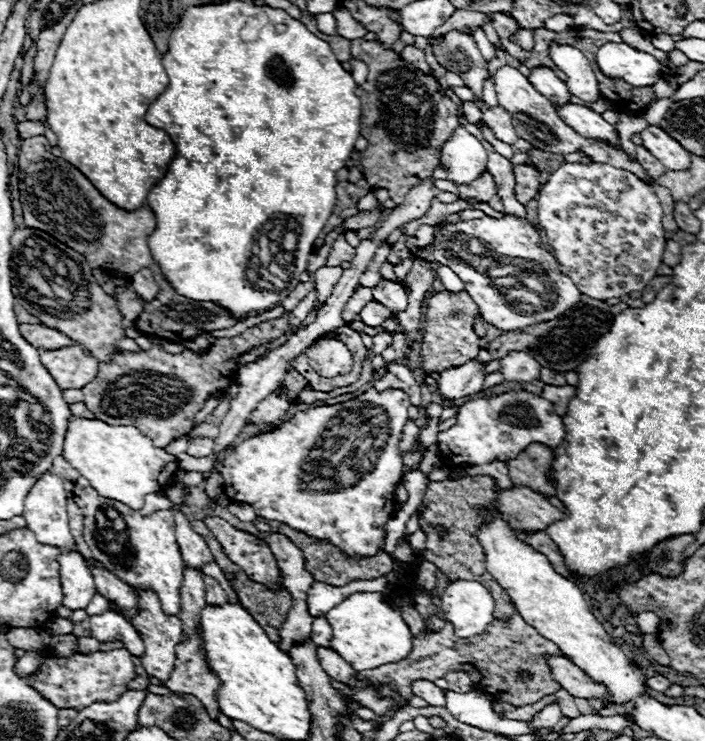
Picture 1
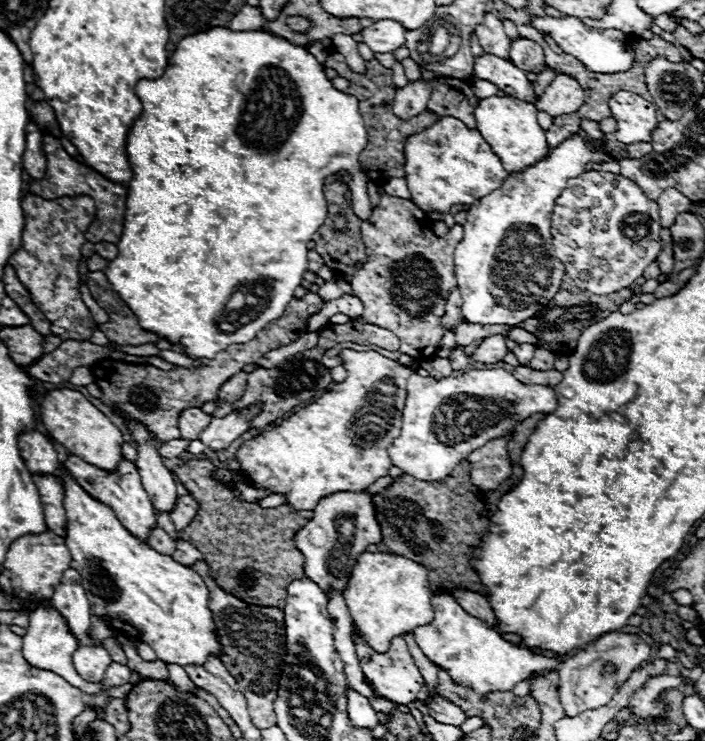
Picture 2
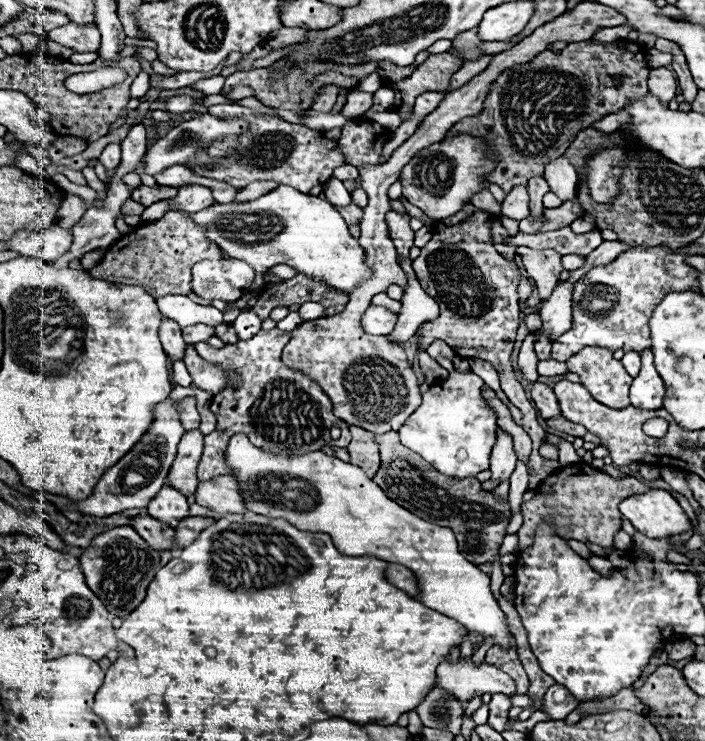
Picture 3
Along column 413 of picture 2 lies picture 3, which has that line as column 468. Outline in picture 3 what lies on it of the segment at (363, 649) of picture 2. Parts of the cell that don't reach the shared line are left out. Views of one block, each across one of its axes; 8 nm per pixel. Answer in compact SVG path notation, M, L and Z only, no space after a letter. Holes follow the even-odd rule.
M450 658L442 660L436 668L436 684L434 688L442 688L444 692L450 692L460 702L468 702L474 696L480 694L508 694L512 696L516 692L514 680L506 676L500 668L480 662L474 664L472 660L458 660L452 662Z

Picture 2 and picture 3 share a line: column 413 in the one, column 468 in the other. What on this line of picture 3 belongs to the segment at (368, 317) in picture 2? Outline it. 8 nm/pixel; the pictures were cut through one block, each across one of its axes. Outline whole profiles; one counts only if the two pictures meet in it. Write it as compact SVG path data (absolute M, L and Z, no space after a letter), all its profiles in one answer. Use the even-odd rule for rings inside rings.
M464 204L454 216L446 220L438 220L434 226L432 240L420 250L420 256L412 260L412 268L416 272L422 288L440 304L438 320L426 322L422 332L422 346L428 348L434 340L444 340L464 358L482 358L490 362L500 378L502 390L512 400L514 406L522 412L522 428L532 438L534 450L530 456L530 490L534 490L550 472L560 468L558 460L548 460L538 454L540 444L546 442L546 432L536 420L536 410L532 408L520 380L512 370L512 350L514 336L520 324L518 310L518 268L508 262L492 242L492 224L500 220L496 214L488 210L480 210L472 204ZM460 348L494 348L494 350L460 350Z

